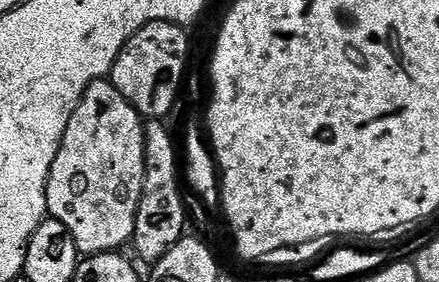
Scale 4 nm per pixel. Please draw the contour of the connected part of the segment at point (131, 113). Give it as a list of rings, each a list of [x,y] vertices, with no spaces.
[[[108,79],[95,81],[86,87],[78,107],[70,115],[70,123],[66,123],[66,135],[62,135],[58,155],[54,155],[46,183],[48,217],[70,231],[81,254],[115,253],[132,240],[146,167],[144,126],[145,122],[135,107]]]

